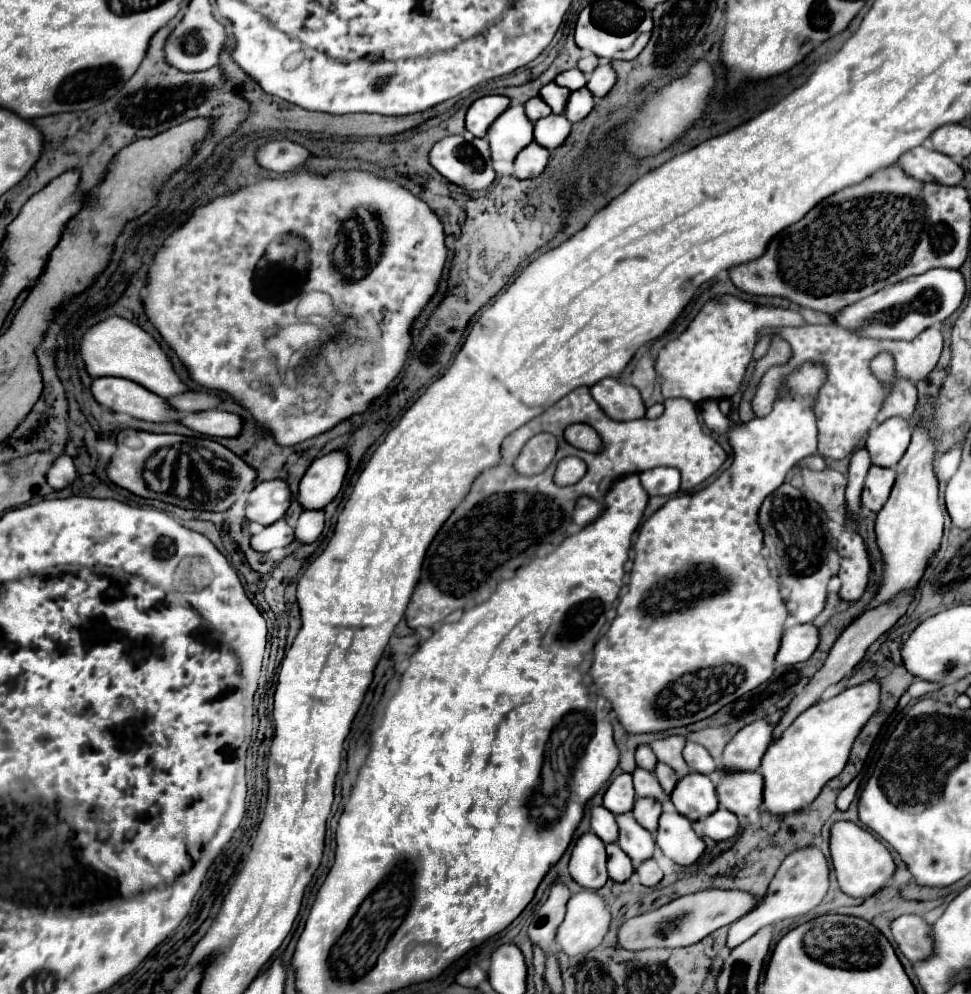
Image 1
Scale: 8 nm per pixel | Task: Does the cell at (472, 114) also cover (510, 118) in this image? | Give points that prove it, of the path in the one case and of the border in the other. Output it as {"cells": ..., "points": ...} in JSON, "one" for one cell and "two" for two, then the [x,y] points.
{"cells":"two","points":[[486,138],[486,132],[490,128],[491,123],[512,102]]}

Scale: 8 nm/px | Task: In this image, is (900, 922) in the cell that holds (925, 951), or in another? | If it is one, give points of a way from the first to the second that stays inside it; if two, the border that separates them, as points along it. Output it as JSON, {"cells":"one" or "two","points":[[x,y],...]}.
{"cells":"one","points":[[913,937]]}

